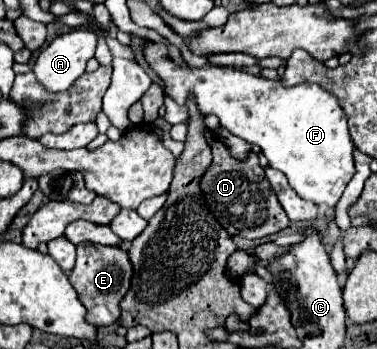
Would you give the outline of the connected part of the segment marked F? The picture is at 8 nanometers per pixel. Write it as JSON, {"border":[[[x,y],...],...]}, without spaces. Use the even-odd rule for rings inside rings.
{"border":[[[158,43],[148,45],[144,55],[164,81],[164,91],[170,93],[178,105],[184,105],[186,97],[194,95],[200,113],[218,115],[224,129],[262,149],[268,163],[286,175],[290,187],[302,199],[328,207],[338,203],[356,169],[346,115],[336,97],[314,83],[284,87],[278,79],[268,81],[260,75],[248,75],[230,67],[178,67],[170,59],[168,49]]]}

